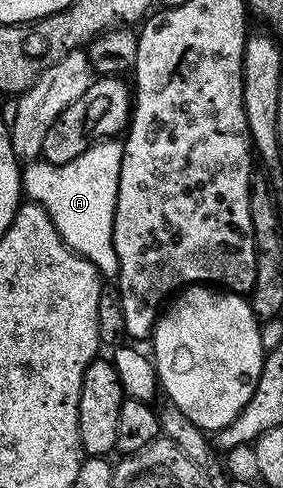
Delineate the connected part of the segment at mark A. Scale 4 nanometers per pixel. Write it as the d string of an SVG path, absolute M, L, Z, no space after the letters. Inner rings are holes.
M108 139L89 146L77 159L69 159L69 163L54 165L36 159L21 169L21 189L26 200L46 211L49 219L53 219L53 227L57 227L59 238L73 252L93 263L103 279L119 275L117 247L113 247L113 219L122 158L122 140Z

